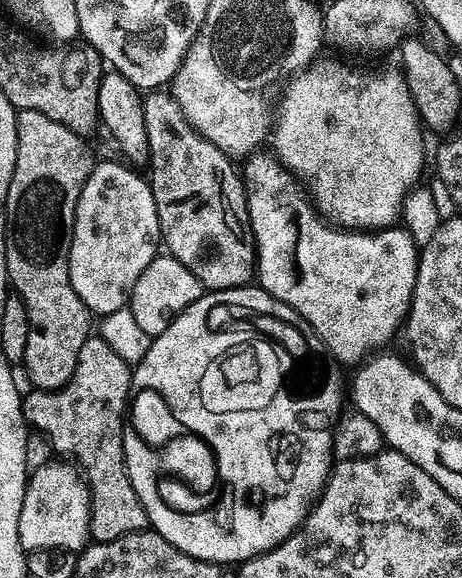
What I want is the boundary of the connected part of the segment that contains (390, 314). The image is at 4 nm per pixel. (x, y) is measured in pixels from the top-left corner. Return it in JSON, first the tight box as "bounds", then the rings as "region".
{"bounds":[240,150,420,362],"region":[[[259,150],[245,157],[243,164],[246,165],[241,165],[240,175],[246,185],[248,228],[249,231],[250,228],[254,231],[252,233],[252,239],[256,245],[256,280],[261,289],[266,291],[268,295],[273,296],[275,300],[286,304],[295,313],[299,312],[297,315],[310,324],[310,327],[320,337],[322,344],[331,353],[334,351],[342,360],[354,360],[353,362],[358,362],[367,354],[374,354],[379,350],[385,349],[389,345],[386,343],[397,334],[398,327],[402,323],[404,325],[407,323],[410,314],[410,303],[414,297],[414,287],[416,286],[416,278],[418,277],[418,262],[420,259],[420,246],[416,243],[414,237],[402,226],[391,226],[377,230],[347,230],[341,226],[335,226],[333,223],[327,222],[324,219],[323,213],[316,207],[315,201],[312,199],[309,191],[303,187],[298,177],[277,156],[271,154],[269,151]]]}

